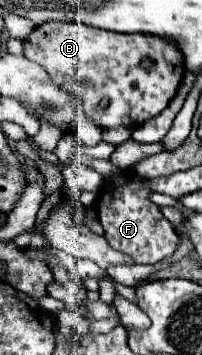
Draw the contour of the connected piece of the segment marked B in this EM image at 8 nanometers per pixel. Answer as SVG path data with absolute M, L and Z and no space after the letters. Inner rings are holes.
M50 21L34 29L24 41L24 57L42 65L56 85L80 95L84 113L104 129L118 125L134 129L156 117L176 95L184 75L182 53L166 39L142 33L112 33L68 21ZM144 57L152 59L150 69L142 65ZM102 63L106 77L116 81L118 87L118 95L110 97L110 105L104 109L106 113L102 113L102 107L98 105L102 99Z

